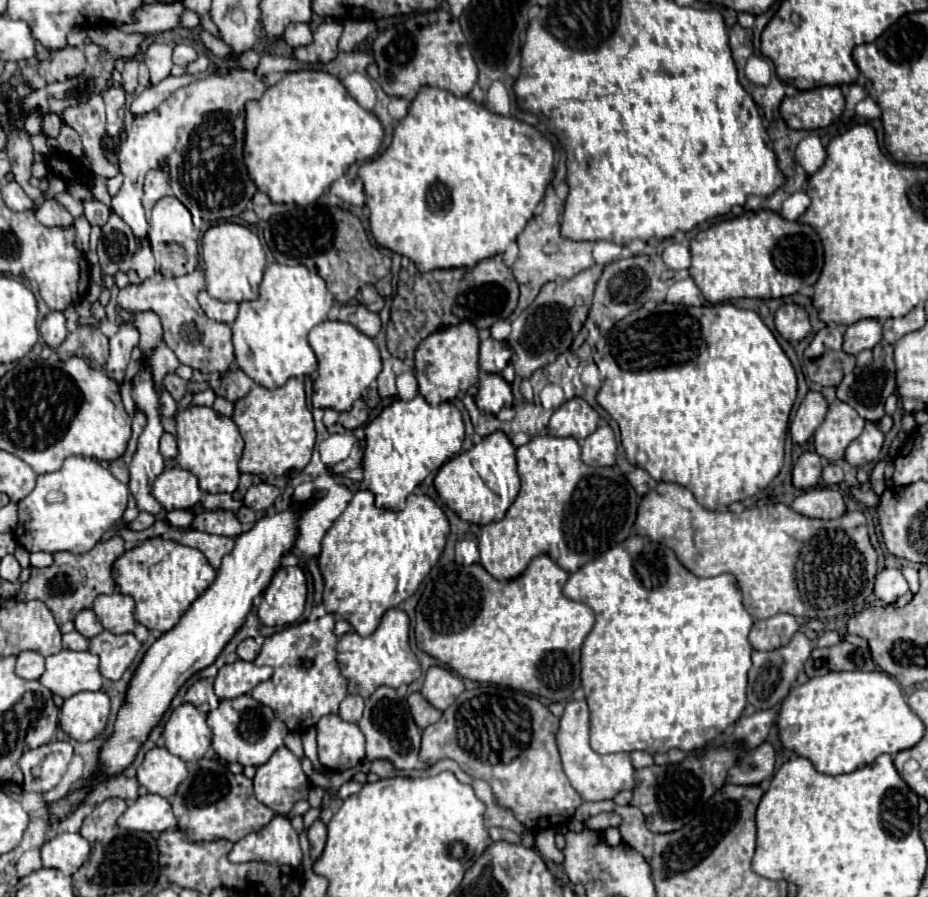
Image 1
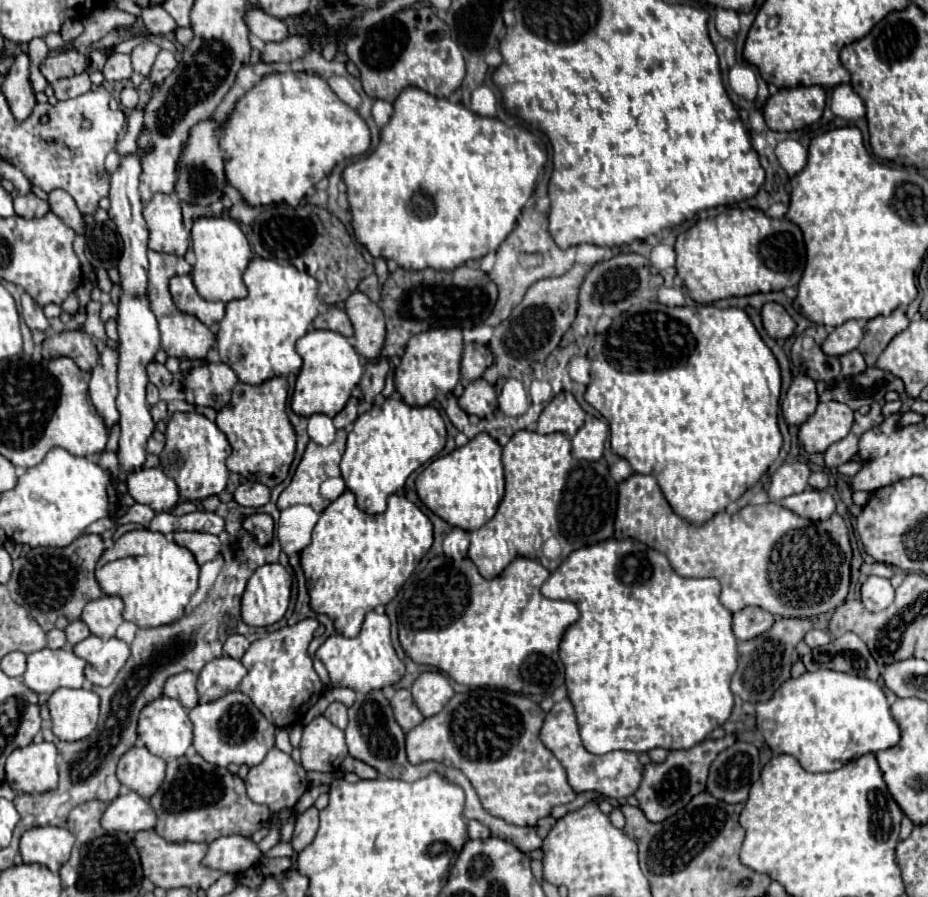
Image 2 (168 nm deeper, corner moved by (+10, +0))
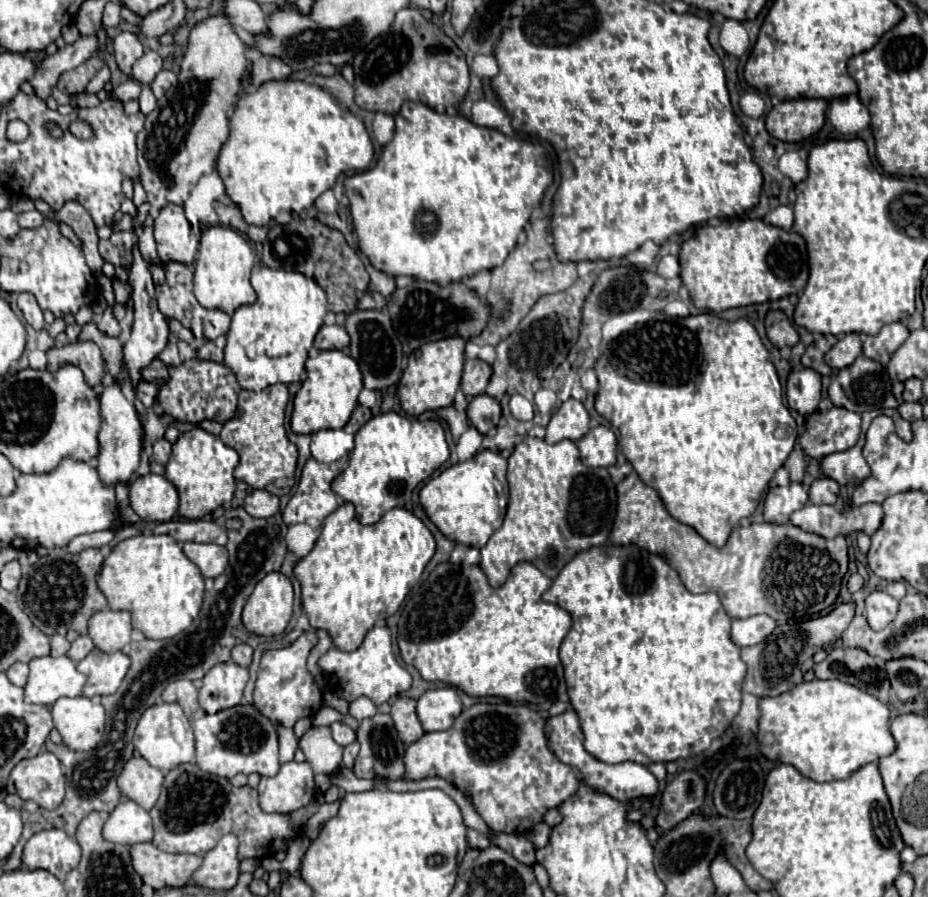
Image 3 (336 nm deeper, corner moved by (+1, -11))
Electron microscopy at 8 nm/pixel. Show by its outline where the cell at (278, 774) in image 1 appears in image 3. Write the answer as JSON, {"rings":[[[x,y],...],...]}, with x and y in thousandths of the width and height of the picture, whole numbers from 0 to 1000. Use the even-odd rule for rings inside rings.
{"rings":[[[309,849],[298,865],[281,867],[277,883],[283,905],[318,905],[331,899],[342,885],[337,858],[331,849]]]}

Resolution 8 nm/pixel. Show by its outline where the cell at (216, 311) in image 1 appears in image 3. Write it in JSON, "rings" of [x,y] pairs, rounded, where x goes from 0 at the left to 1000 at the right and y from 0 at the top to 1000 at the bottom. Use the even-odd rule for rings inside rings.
{"rings":[[[191,292],[178,294],[178,314],[176,317],[167,317],[167,332],[169,332],[171,348],[178,355],[193,357],[197,363],[204,361],[204,366],[210,372],[210,377],[232,379],[234,375],[240,375],[247,368],[249,355],[242,348],[238,348],[238,346],[223,346],[223,343],[219,343],[212,337],[212,332],[208,328],[208,301],[204,297],[199,297],[199,294],[191,294]]]}

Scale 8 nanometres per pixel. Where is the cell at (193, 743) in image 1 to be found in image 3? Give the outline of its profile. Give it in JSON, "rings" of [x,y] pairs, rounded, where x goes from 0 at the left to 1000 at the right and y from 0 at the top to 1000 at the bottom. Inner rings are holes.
{"rings":[[[165,785],[158,789],[145,812],[143,818],[143,829],[145,836],[167,856],[182,861],[182,856],[189,856],[191,852],[208,849],[208,838],[210,838],[210,823],[206,814],[206,803],[199,798],[197,789],[193,785]]]}

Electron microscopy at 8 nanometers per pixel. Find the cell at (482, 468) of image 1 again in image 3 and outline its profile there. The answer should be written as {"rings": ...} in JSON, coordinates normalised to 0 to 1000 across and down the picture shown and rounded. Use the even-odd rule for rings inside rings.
{"rings":[[[518,502],[510,511],[477,524],[471,533],[464,533],[452,548],[454,564],[462,580],[475,591],[482,602],[510,611],[520,611],[529,595],[540,589],[544,577],[548,557],[544,526],[546,513],[540,506]]]}

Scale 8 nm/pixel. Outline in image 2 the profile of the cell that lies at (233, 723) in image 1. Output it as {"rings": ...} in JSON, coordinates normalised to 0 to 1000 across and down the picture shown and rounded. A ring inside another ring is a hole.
{"rings":[[[250,770],[233,781],[211,786],[209,790],[205,790],[205,804],[209,806],[209,835],[228,853],[244,855],[248,851],[254,851],[254,853],[272,855],[272,853],[278,853],[287,844],[289,835],[295,833],[297,810],[276,790],[276,786],[269,781],[269,777],[259,770]]]}

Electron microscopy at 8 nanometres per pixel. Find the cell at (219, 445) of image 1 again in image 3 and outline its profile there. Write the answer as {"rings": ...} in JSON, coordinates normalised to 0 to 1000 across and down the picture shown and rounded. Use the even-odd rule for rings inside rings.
{"rings":[[[208,477],[206,482],[195,484],[193,491],[186,495],[184,513],[178,517],[178,533],[193,548],[193,573],[204,580],[214,580],[242,560],[249,560],[253,548],[251,524],[255,517],[255,504],[219,477]]]}

